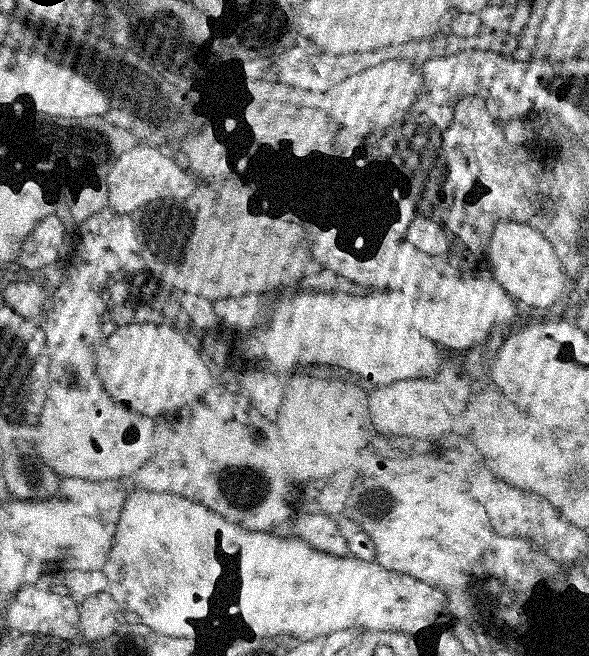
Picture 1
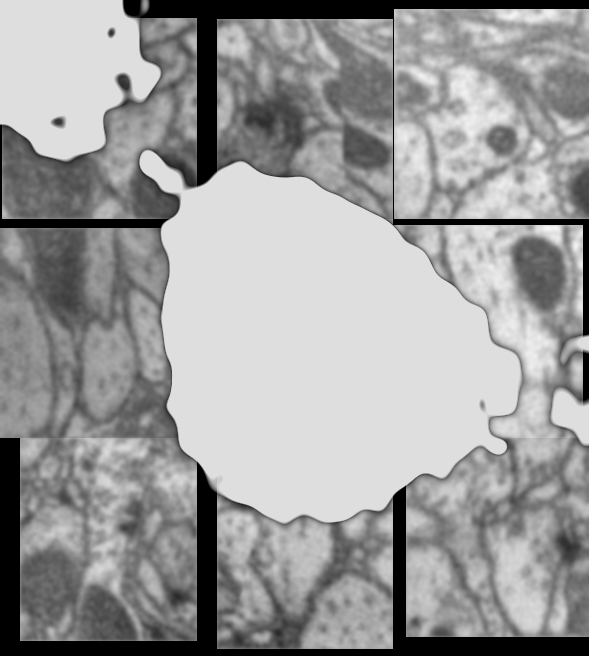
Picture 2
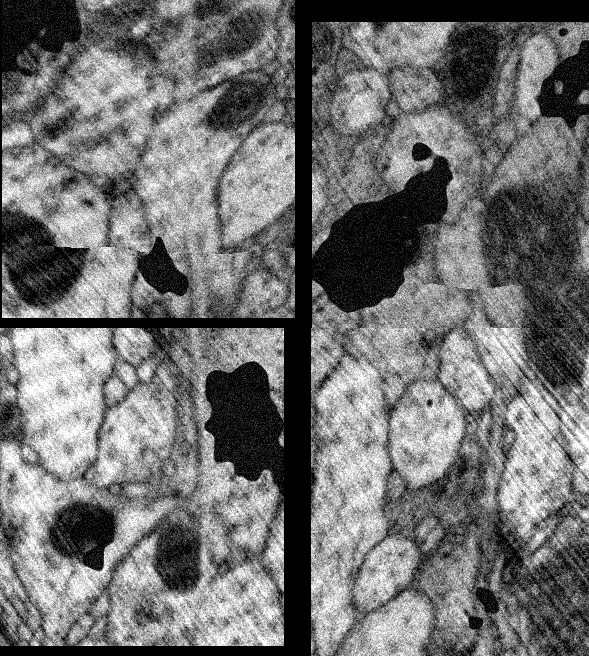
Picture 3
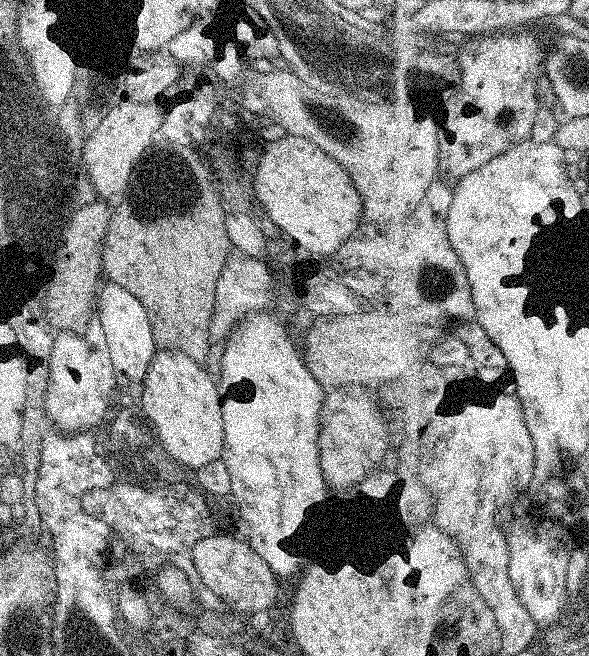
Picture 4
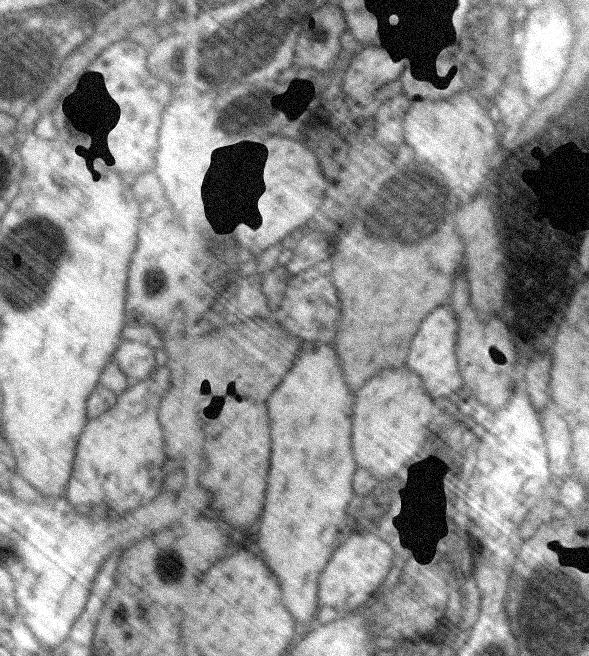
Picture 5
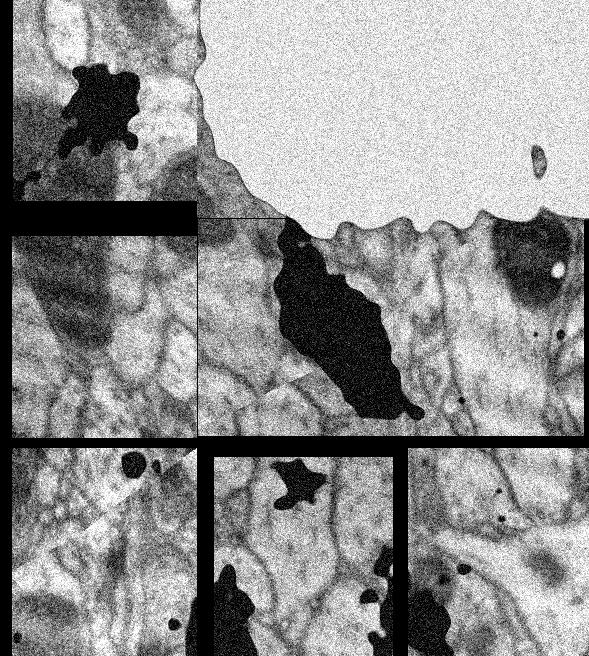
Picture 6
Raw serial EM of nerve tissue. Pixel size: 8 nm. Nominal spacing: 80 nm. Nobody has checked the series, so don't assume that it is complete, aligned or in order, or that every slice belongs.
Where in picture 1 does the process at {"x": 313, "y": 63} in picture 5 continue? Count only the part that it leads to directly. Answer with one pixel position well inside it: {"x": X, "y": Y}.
{"x": 25, "y": 295}

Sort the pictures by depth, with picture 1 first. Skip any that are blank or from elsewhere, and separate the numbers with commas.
1, 4, 2, 5, 6, 3

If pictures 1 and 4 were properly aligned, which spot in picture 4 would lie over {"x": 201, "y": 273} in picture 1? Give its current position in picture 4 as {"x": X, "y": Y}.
{"x": 196, "y": 220}

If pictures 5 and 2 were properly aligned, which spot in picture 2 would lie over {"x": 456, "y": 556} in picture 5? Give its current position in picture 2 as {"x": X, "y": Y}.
{"x": 150, "y": 522}

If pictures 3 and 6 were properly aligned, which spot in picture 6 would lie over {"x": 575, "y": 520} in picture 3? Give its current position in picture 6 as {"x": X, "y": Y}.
{"x": 71, "y": 517}

